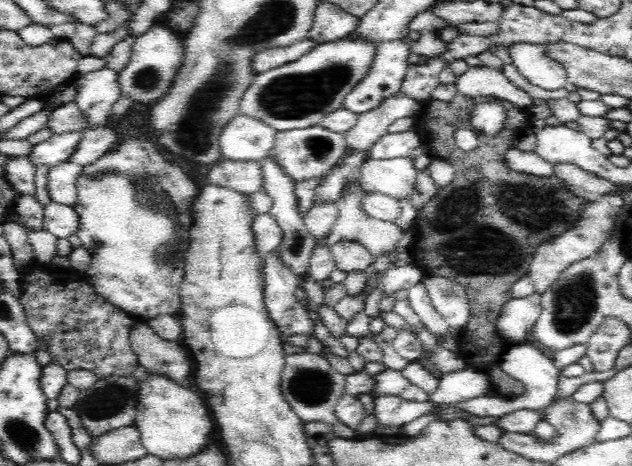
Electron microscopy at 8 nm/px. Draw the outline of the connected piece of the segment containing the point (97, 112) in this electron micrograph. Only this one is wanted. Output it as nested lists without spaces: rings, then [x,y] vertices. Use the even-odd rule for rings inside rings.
[[[107,67],[75,80],[78,82],[76,104],[92,122],[103,122],[124,94],[120,74]]]

